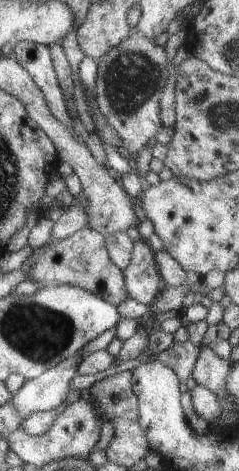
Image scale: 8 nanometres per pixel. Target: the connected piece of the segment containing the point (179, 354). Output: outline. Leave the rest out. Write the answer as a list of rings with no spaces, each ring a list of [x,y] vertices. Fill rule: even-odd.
[[[175,341],[168,350],[156,356],[176,371],[180,376],[181,382],[186,382],[190,376],[193,376],[193,370],[198,362],[201,353],[201,346],[194,344],[192,341],[179,343]]]

